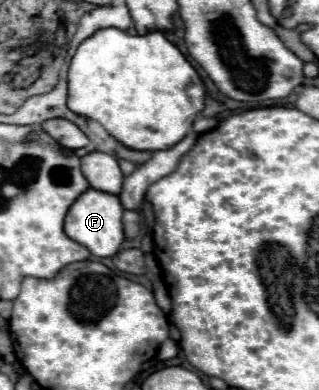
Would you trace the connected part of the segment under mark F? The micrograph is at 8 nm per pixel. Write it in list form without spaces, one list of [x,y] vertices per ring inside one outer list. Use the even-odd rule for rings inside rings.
[[[90,188],[72,204],[70,212],[66,214],[64,230],[72,240],[86,246],[94,256],[108,258],[108,256],[114,256],[124,242],[122,212],[124,212],[124,208],[122,208],[118,196],[112,196],[112,194],[98,192],[98,190]]]

